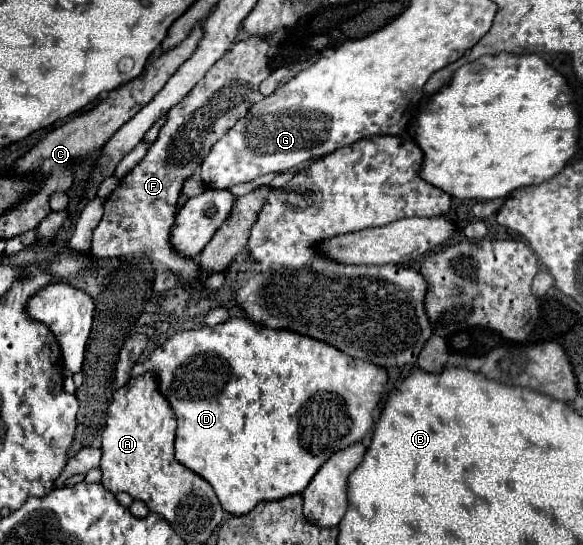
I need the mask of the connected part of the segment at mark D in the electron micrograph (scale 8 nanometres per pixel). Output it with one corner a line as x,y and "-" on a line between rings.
229,318
227,322
217,324
213,328
203,326
197,330
181,330
181,332
173,334
167,340
167,344
163,344
159,348
143,364
147,366
145,372
155,372
157,378
161,378
161,384
159,384
161,392
167,400
171,400
171,406
175,410
175,416
177,416
175,458
179,462
183,462
187,468
191,468
193,472
197,472
199,476
203,476
213,486
223,510
237,514
237,516
253,510
253,506
261,500
279,500
279,498
285,498
291,494
301,494
307,488
307,484
311,482
313,474
321,468
321,464
325,460
329,460
329,456
333,452
343,450
355,442
361,442
367,436
369,426
373,428
373,412
379,406
385,386
389,382
387,370
377,364
347,358
347,354
343,354
335,346
315,340
315,338
307,338
307,336
291,332
291,330
275,330
275,328
267,328
261,324
257,326
255,322
251,322
251,318

